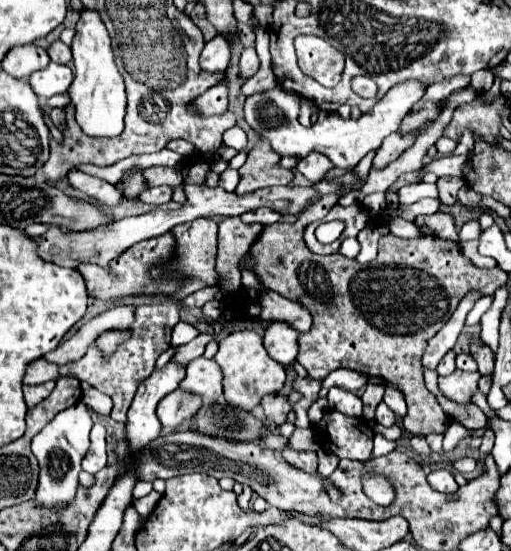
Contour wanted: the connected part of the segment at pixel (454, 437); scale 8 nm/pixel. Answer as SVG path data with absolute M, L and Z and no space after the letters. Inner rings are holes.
M451 422L451 424L449 424L447 430L444 433L444 438L443 438L444 453L454 449L461 440L467 437L469 439L474 437L481 437L485 431L486 428L478 430L468 430L464 428L461 424L458 424L457 422Z

